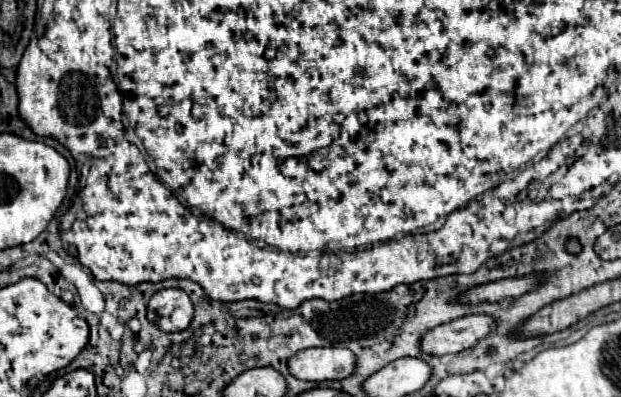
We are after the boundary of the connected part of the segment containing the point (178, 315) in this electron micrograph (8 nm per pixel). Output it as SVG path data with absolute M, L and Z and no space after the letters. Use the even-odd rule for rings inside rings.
M179 288L159 290L147 304L147 318L163 332L181 332L193 318L193 304Z

